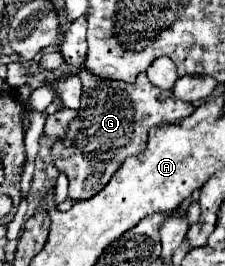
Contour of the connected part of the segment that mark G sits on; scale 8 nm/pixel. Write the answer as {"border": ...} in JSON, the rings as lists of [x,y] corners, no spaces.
{"border":[[[84,66],[80,68],[78,76],[84,92],[76,120],[72,120],[68,126],[64,140],[52,144],[50,154],[58,172],[66,174],[70,180],[68,198],[72,202],[96,196],[110,182],[124,158],[144,150],[146,134],[152,126],[186,118],[196,110],[194,104],[174,98],[172,90],[152,86],[146,72],[138,74],[136,82],[132,84],[122,80],[100,80],[100,76],[92,76]]]}

